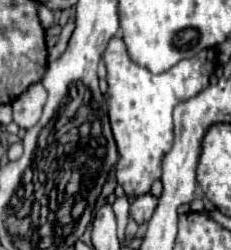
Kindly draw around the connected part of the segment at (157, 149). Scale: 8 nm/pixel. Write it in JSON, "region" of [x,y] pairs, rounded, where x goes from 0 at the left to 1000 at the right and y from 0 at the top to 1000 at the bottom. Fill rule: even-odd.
{"region":[[[494,148],[459,204],[450,204],[450,244],[459,244],[459,276],[468,276],[468,468],[476,468],[476,500],[494,524],[494,556],[511,580],[511,660],[502,660],[502,716],[511,732],[537,748],[545,788],[606,788],[632,780],[649,764],[649,740],[667,724],[693,716],[693,652],[701,628],[736,604],[745,588],[745,556],[753,556],[753,500],[745,500],[745,444],[771,412],[831,396],[840,380],[857,380],[866,364],[883,364],[900,348],[900,308],[918,284],[918,252],[900,252],[892,236],[788,236],[779,252],[762,252],[736,284],[667,300],[641,276],[589,260],[563,220],[545,212],[545,180],[519,148]]]}

